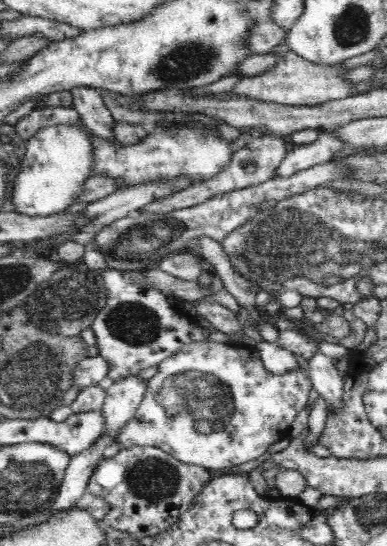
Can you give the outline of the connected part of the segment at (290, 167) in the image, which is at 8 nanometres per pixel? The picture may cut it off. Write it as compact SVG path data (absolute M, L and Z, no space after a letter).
M320 130L318 138L308 144L291 145L278 168L278 174L292 176L298 171L329 162L336 154L344 150L346 141L334 131Z

